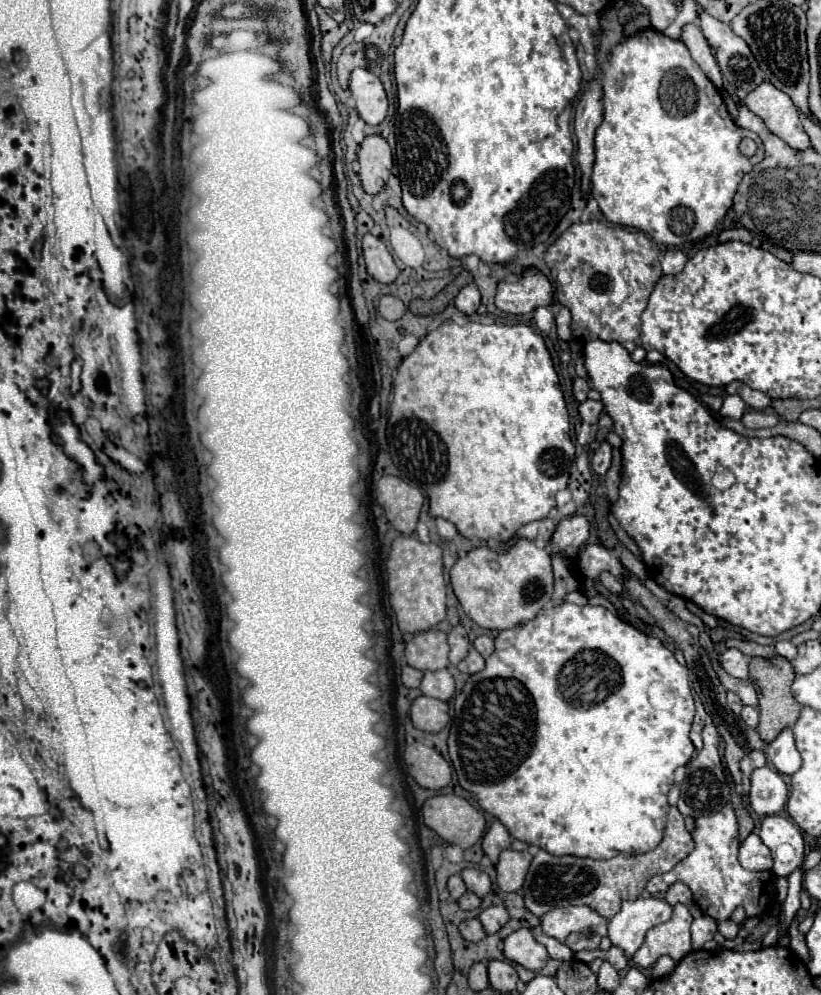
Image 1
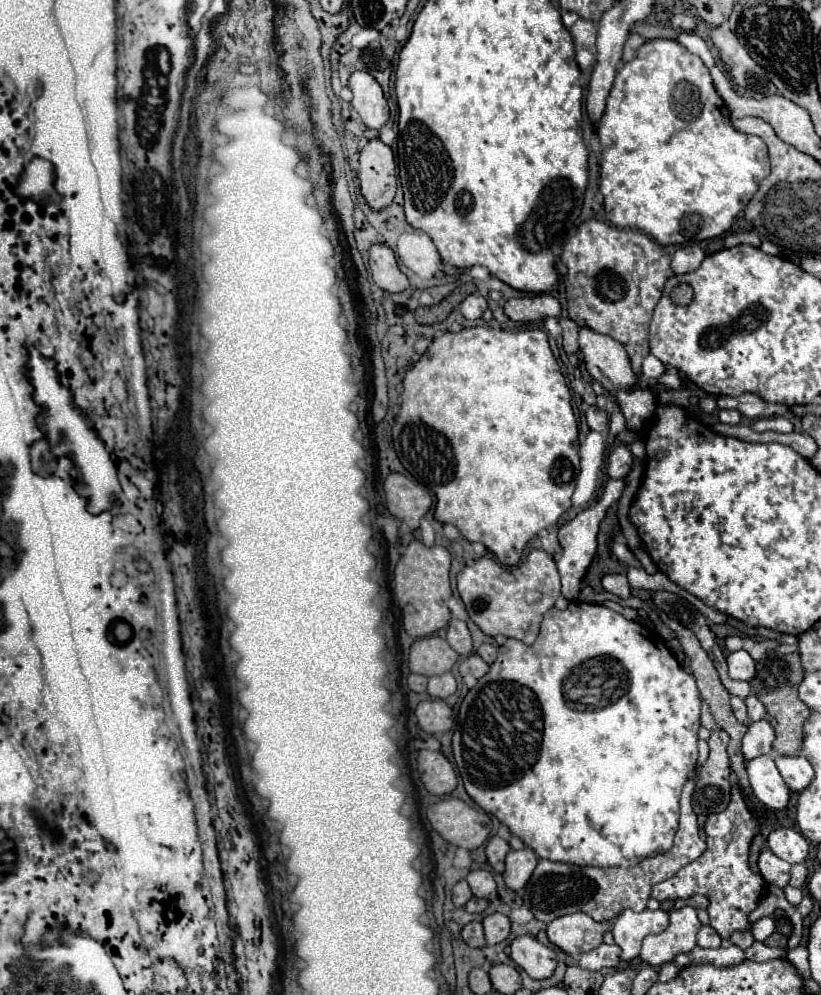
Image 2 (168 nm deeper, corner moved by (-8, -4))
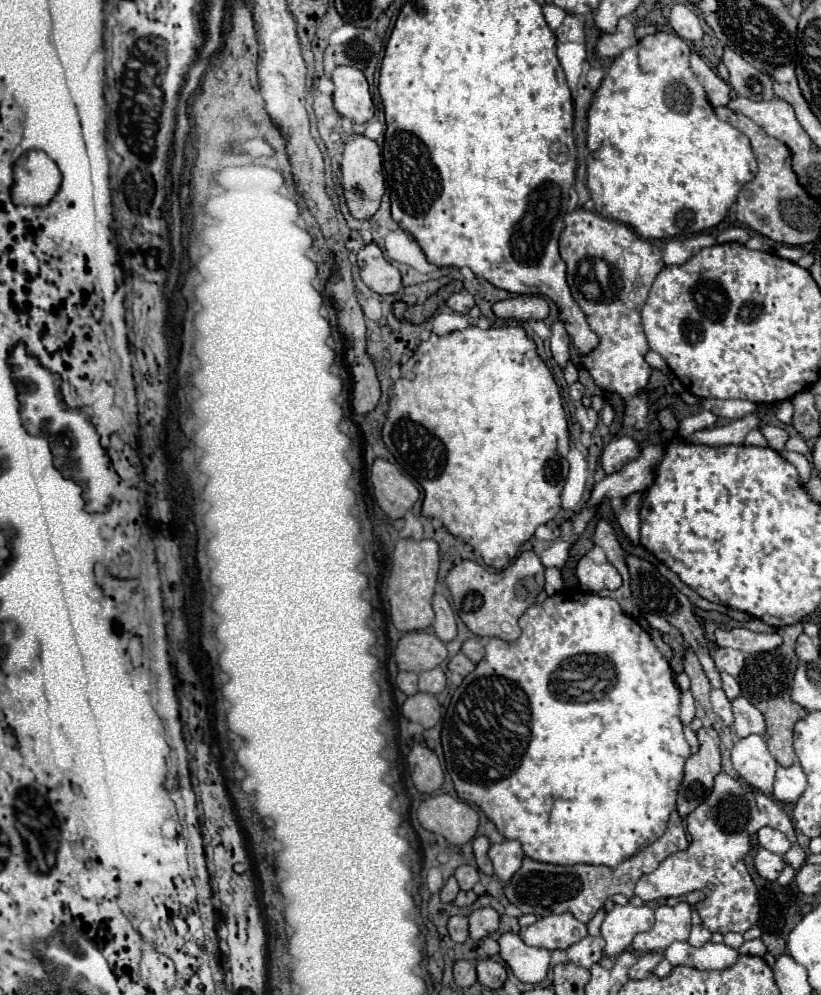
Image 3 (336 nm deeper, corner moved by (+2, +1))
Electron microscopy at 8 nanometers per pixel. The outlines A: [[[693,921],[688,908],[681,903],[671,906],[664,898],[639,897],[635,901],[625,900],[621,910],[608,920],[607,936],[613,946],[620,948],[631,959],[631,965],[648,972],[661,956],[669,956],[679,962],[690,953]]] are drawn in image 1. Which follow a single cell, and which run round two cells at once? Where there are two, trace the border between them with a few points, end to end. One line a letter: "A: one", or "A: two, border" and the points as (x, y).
A: two, border (673, 906), (668, 919), (655, 925), (644, 936), (631, 958)

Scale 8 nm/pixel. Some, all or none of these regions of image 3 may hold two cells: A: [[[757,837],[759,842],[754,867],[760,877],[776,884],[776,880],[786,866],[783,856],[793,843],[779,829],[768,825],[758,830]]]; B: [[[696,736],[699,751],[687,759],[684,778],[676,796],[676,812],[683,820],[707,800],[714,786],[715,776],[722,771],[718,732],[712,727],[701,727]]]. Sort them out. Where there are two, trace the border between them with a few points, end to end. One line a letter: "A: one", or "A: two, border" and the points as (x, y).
A: two, border (758, 846), (762, 846), (782, 856)
B: one

